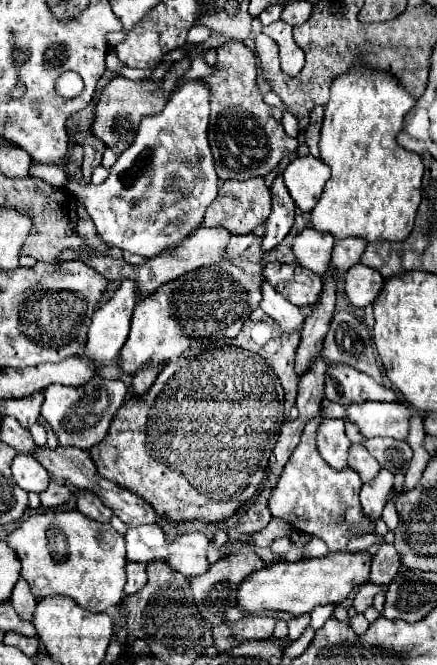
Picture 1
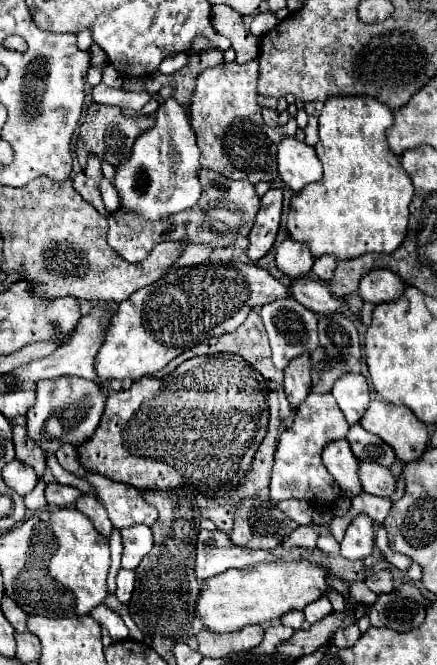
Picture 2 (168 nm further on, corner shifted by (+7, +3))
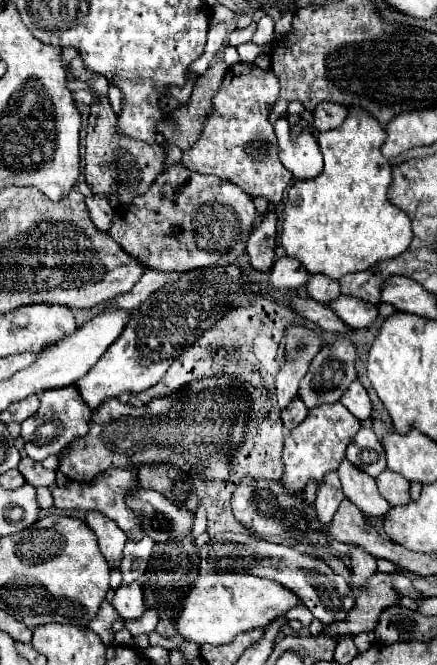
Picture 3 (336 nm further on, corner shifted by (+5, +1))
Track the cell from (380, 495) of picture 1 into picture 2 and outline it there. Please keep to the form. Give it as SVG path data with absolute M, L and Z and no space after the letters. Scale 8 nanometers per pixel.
M360 514L354 518L350 528L346 530L344 540L340 542L342 550L340 554L348 560L362 560L372 554L374 548L374 530L372 520L366 514Z

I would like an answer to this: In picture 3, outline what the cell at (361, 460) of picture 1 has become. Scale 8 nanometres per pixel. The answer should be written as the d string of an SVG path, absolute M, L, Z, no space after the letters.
M384 470L376 478L376 484L378 484L378 492L382 494L382 498L386 498L390 502L390 506L400 506L400 504L410 502L410 496L408 496L410 482L404 476L400 476L392 470Z

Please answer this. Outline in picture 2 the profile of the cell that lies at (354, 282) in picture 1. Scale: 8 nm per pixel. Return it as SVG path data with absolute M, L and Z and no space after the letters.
M372 270L360 280L358 294L372 304L392 302L400 298L402 290L406 290L406 282L396 276L392 270Z

